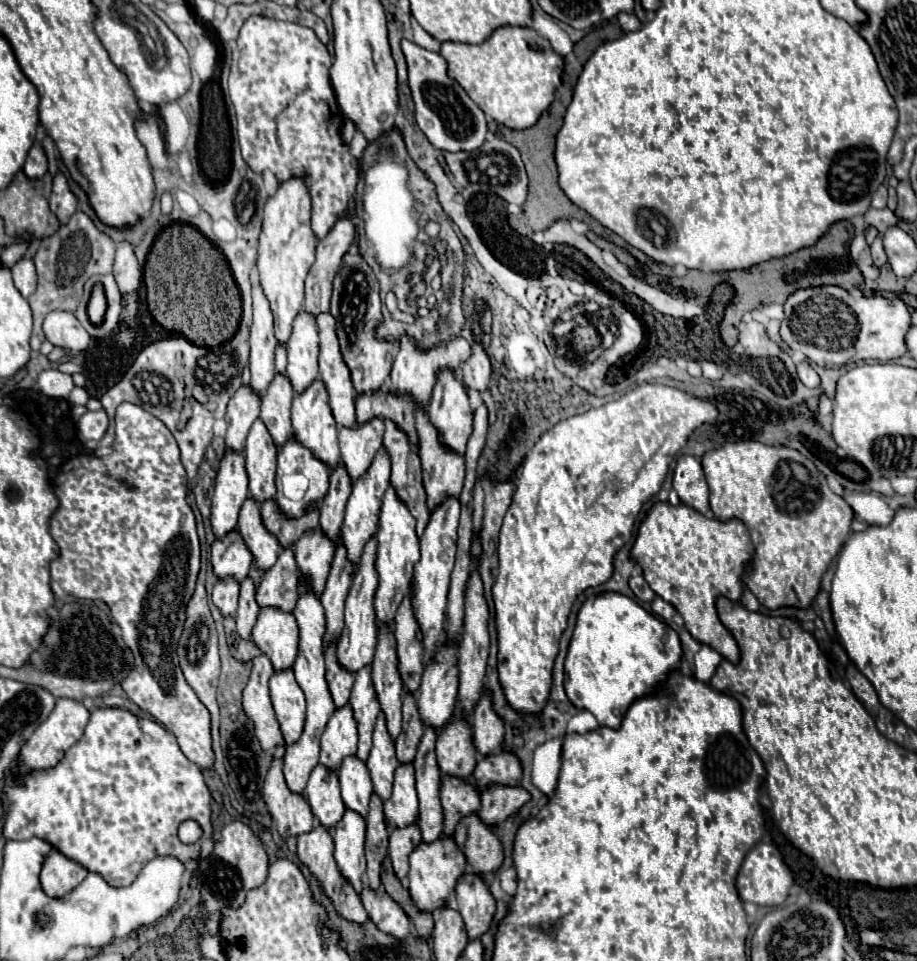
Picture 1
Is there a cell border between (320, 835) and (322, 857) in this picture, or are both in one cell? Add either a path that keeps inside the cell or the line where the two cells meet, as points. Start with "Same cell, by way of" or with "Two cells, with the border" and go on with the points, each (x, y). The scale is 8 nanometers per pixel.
Same cell, by way of (322, 845)

